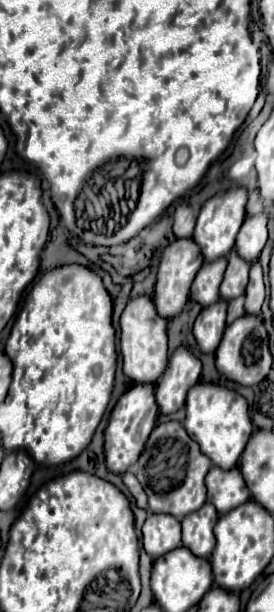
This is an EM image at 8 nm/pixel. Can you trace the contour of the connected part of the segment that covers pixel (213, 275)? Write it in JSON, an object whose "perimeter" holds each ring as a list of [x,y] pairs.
{"perimeter":[[[221,257],[221,261],[213,261],[213,265],[205,263],[199,269],[199,273],[191,285],[191,299],[197,301],[201,307],[209,307],[209,305],[217,303],[221,299],[219,285],[223,281],[225,267],[227,267],[225,257]]]}

